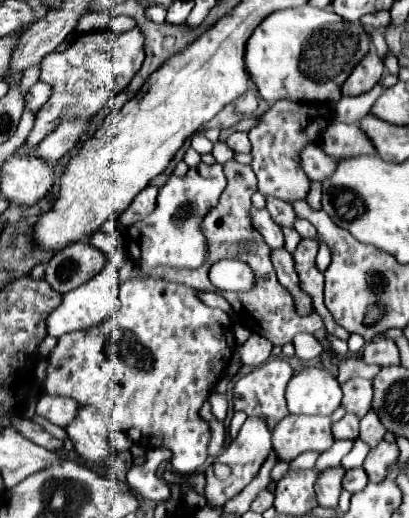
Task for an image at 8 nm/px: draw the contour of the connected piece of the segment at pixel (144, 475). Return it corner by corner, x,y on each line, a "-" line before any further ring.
166,448
148,450
141,466
133,466
127,474
127,484
131,486
131,490
149,500
169,500
171,498
169,486
157,480
155,473
160,465
171,457
172,452

